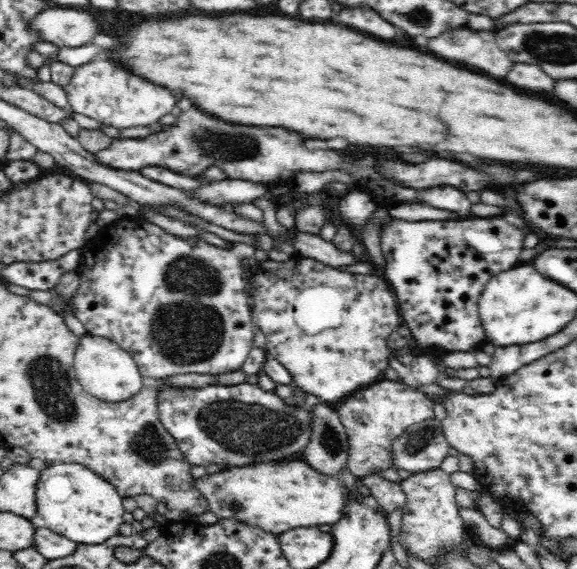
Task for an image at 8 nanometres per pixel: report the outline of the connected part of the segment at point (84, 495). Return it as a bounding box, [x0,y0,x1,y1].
[35,463,125,544]

